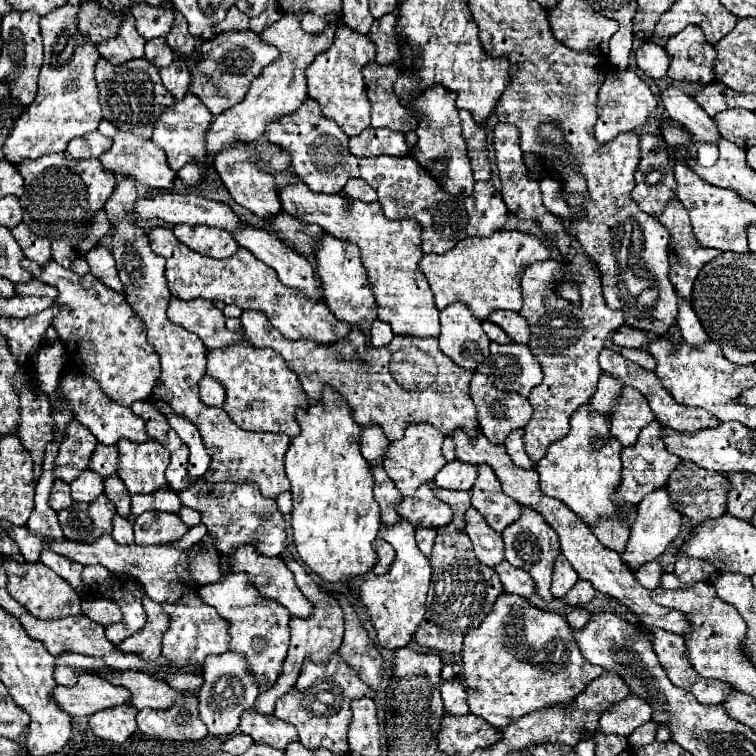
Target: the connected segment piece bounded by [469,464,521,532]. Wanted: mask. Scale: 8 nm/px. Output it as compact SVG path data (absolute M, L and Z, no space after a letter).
M479 464L477 472L479 476L473 488L469 490L473 498L473 508L483 512L491 528L495 528L497 532L503 532L509 524L513 524L521 516L521 506L509 496L505 496L491 466Z

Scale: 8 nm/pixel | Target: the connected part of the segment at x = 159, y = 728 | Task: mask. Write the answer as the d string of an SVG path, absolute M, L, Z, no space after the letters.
M197 696L173 704L167 710L141 710L137 714L137 724L143 734L159 740L193 742L207 736L207 728L199 720Z

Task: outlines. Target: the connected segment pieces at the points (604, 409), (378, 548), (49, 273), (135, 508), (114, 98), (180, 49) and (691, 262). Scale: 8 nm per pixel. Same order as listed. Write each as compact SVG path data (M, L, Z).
M607 372L601 374L599 386L595 396L589 400L589 406L597 410L599 414L605 414L607 418L613 414L613 408L619 404L619 394L623 390L623 382L615 376L609 376Z
M377 538L377 540L373 542L373 548L375 548L375 552L377 552L377 564L373 566L373 572L375 572L375 574L383 574L383 572L387 572L387 566L391 566L391 562L393 562L393 558L395 558L395 550L393 550L393 546L391 546L389 542L385 542L383 538Z
M29 260L27 268L31 268L35 278L59 290L57 304L61 304L63 312L61 316L55 316L53 326L65 340L69 362L77 364L87 376L97 380L103 394L117 404L131 406L135 400L149 398L155 380L159 378L159 358L145 340L145 324L135 316L131 306L125 304L123 294L107 288L93 274L79 276L65 270L55 260L45 268L39 268Z
M159 488L151 494L143 494L143 496L133 496L131 500L131 512L133 518L137 518L139 514L147 512L147 510L159 510L159 512L179 512L183 508L181 498L175 490L171 488Z
M145 58L129 60L127 64L113 66L107 64L107 60L99 60L95 66L95 78L99 88L99 102L103 108L103 118L113 122L119 130L131 132L141 138L151 138L153 128L159 120L159 116L165 112L167 106L175 104L175 96L167 92L167 88L161 82L159 68L149 64Z
M175 10L175 22L173 22L173 26L171 26L171 32L167 34L167 44L171 46L171 50L177 52L177 54L185 54L185 56L189 56L191 60L197 60L197 62L199 62L199 60L201 60L201 56L199 56L199 46L201 46L203 42L205 42L205 40L189 34L187 22L185 22L183 16Z
M677 198L671 200L671 204L667 204L667 208L663 210L663 216L657 216L657 220L659 220L659 222L669 230L669 234L671 234L671 242L669 242L671 282L673 282L677 294L681 296L681 300L691 302L691 290L693 290L693 282L695 282L699 270L701 270L709 260L713 260L719 252L715 252L715 250L711 250L711 248L703 248L703 246L695 240L695 236L693 236L693 232L691 232L689 216L687 216L687 212L683 210L683 204Z

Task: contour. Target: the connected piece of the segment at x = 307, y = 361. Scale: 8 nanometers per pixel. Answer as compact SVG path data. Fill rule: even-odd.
M245 310L241 314L241 326L249 344L257 348L273 348L283 356L285 364L299 376L309 404L317 402L323 384L329 384L343 394L361 426L379 426L389 440L399 440L409 424L419 422L429 422L447 436L455 430L463 430L471 438L479 436L477 408L469 396L473 372L457 366L445 356L437 346L437 338L395 334L387 346L367 348L363 334L353 326L345 340L339 340L333 346L319 346L307 338L287 340L279 336L267 316L255 310ZM425 372L428 376L426 382Z

